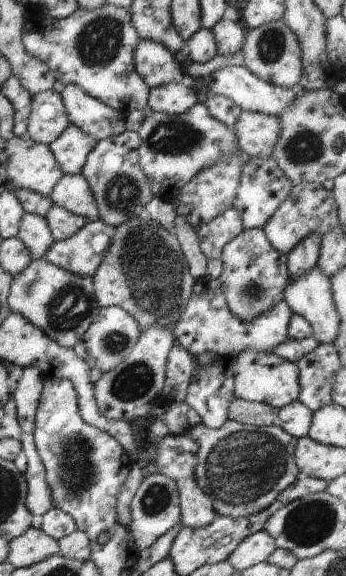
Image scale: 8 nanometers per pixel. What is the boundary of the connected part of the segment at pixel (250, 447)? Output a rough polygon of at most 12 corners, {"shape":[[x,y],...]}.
{"shape":[[228,419],[181,435],[221,516],[259,513],[301,476],[298,439]]}

